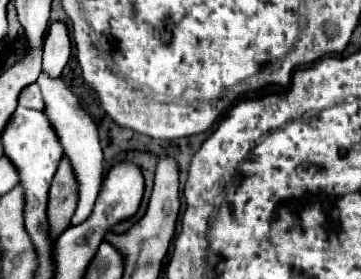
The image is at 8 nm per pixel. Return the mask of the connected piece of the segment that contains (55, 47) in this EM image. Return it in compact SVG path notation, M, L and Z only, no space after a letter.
M52 23L44 43L44 73L60 77L70 59L70 37L64 23Z

